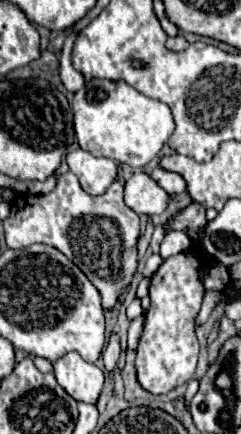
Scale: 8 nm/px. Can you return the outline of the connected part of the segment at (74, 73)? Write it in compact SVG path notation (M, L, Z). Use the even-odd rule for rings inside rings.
M68 38L68 42L66 42L64 48L62 48L62 56L60 56L60 80L62 80L62 84L64 84L70 92L76 92L78 88L82 88L84 76L72 66L70 52L72 52L72 38Z

